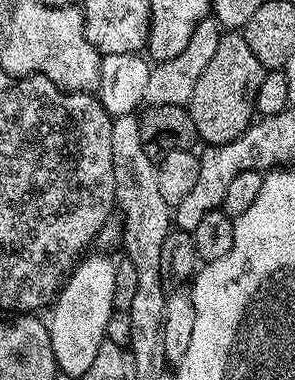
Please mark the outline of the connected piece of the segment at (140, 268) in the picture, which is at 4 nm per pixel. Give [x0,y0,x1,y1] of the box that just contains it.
[110,113,170,361]

